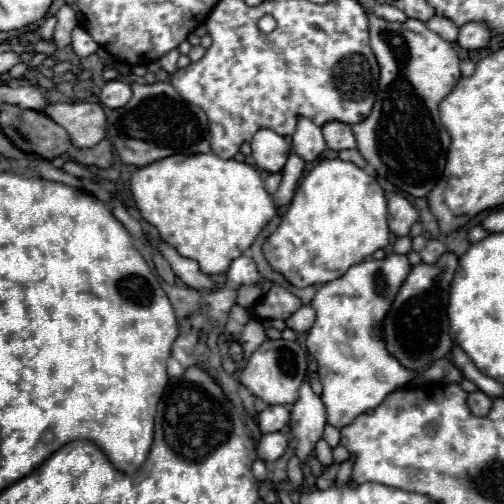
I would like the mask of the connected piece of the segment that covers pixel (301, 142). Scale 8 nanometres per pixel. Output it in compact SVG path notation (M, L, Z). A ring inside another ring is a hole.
M299 118L297 130L293 134L293 152L297 152L303 160L313 162L325 150L323 130L307 118Z

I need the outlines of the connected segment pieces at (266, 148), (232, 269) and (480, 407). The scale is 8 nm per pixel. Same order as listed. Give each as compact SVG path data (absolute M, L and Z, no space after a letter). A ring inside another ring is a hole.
M263 128L253 136L251 148L253 148L255 164L261 170L271 172L271 174L277 174L283 170L287 156L291 152L289 142L281 134L277 134L269 128Z
M239 256L231 262L227 270L227 284L233 288L253 286L259 282L259 272L251 256Z
M481 390L477 392L471 392L469 398L467 398L467 404L469 404L469 410L475 414L475 416L485 416L493 404L493 400L489 396L485 396Z

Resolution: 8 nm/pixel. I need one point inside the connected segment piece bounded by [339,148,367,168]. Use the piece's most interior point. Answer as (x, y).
(353, 155)

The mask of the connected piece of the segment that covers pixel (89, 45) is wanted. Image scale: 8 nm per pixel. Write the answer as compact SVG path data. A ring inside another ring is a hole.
M75 28L73 30L73 42L71 42L71 46L73 46L73 50L75 50L75 54L77 56L89 56L89 54L93 54L97 48L99 48L99 44L87 34L87 30L83 30L83 28Z

